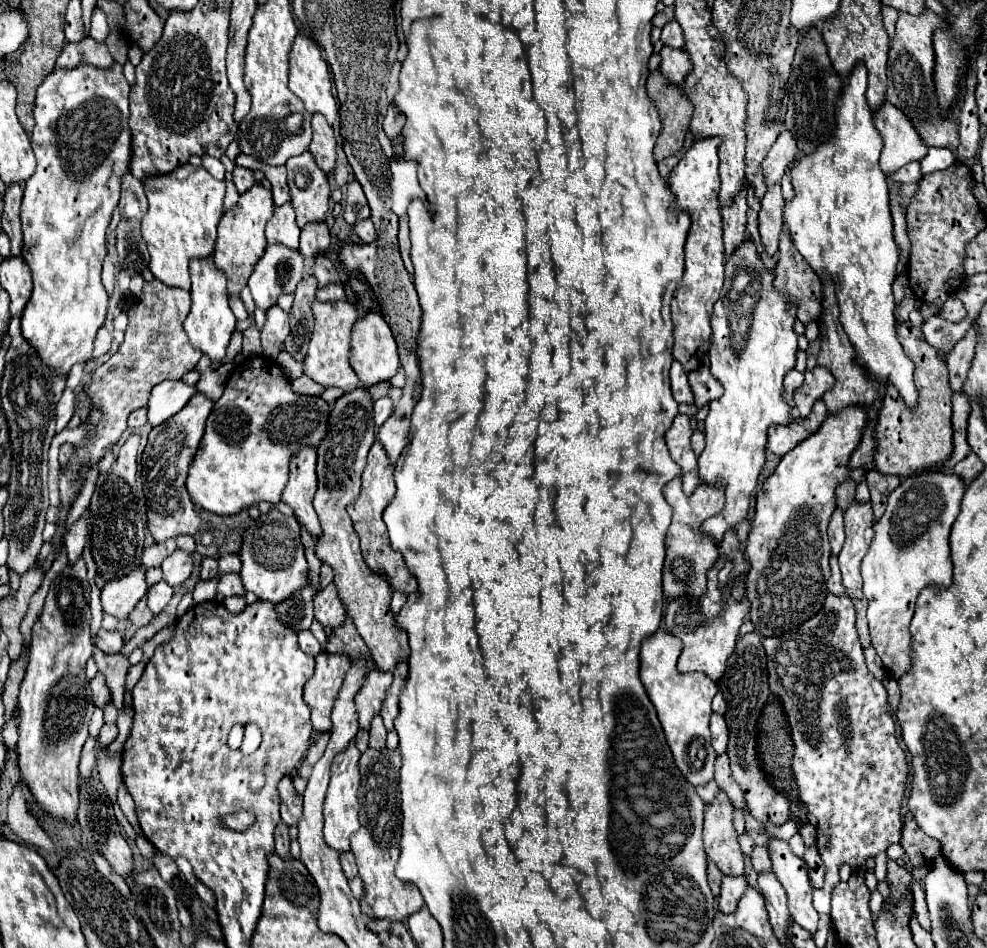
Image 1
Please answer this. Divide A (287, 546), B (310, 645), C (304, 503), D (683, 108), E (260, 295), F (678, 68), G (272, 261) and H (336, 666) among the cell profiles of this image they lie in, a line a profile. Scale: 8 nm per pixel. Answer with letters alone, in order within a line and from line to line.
A
B
C
D
E G
F
H

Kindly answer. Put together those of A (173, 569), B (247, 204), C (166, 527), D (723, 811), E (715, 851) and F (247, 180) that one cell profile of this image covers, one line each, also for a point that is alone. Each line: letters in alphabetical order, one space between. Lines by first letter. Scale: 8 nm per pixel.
A
B
C
D E
F

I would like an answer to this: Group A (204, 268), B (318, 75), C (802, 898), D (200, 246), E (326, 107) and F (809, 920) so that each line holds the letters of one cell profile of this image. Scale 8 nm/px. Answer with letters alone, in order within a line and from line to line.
A
B E
C F
D

